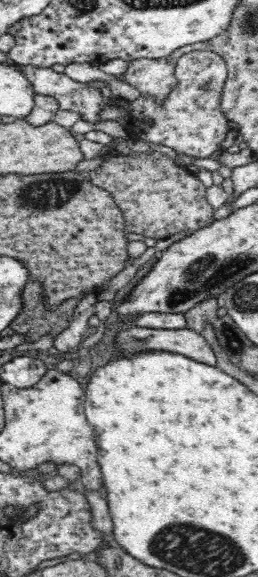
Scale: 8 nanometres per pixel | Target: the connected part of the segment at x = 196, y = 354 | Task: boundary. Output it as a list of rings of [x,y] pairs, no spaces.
[[[132,326],[117,336],[119,354],[129,356],[141,350],[167,350],[179,352],[193,360],[216,366],[216,354],[208,340],[195,330],[153,329]]]

